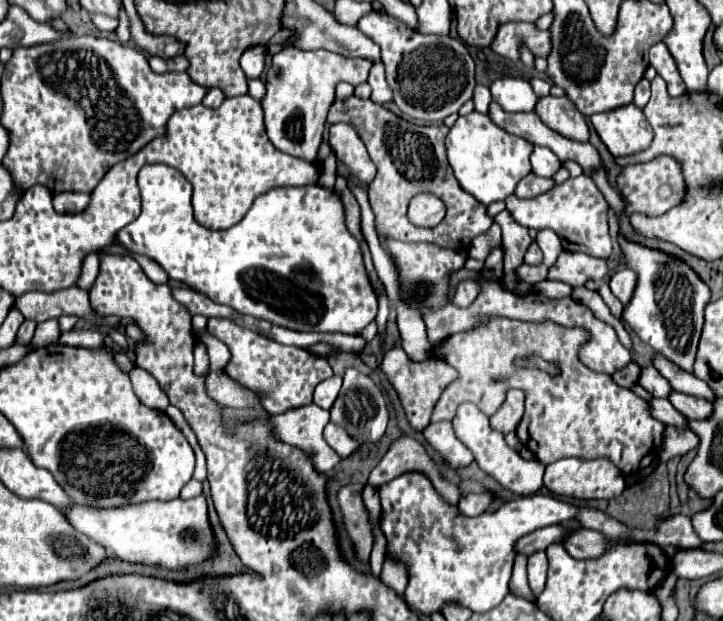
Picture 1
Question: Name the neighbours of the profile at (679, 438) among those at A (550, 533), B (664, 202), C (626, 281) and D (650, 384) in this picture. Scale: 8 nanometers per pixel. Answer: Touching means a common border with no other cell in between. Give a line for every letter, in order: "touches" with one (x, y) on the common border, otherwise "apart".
A: apart
B: apart
C: apart
D: apart

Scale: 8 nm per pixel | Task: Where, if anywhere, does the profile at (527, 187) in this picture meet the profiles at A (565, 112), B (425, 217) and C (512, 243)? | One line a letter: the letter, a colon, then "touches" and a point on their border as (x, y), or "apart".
A: apart
B: apart
C: apart

